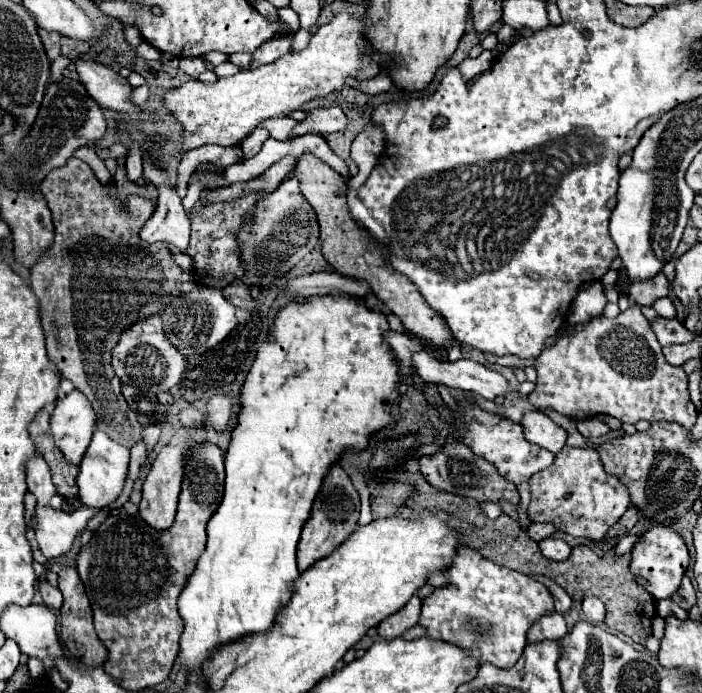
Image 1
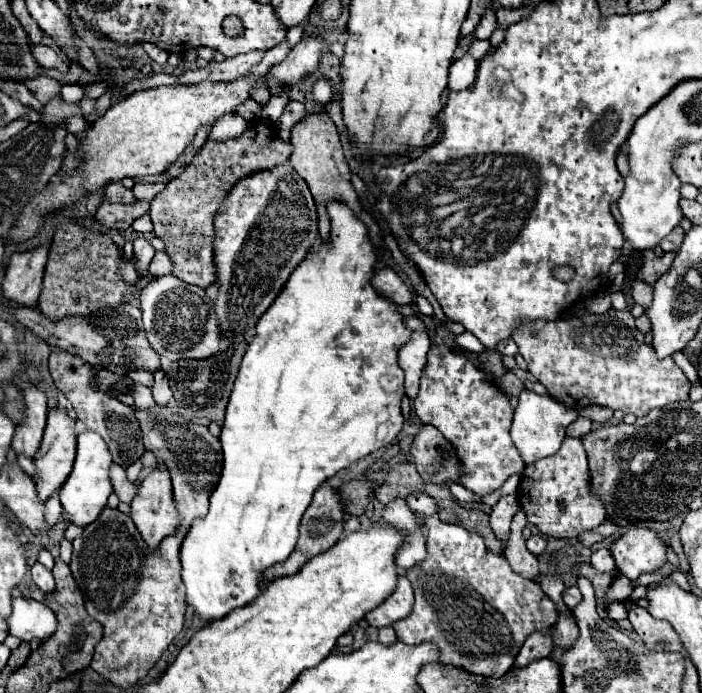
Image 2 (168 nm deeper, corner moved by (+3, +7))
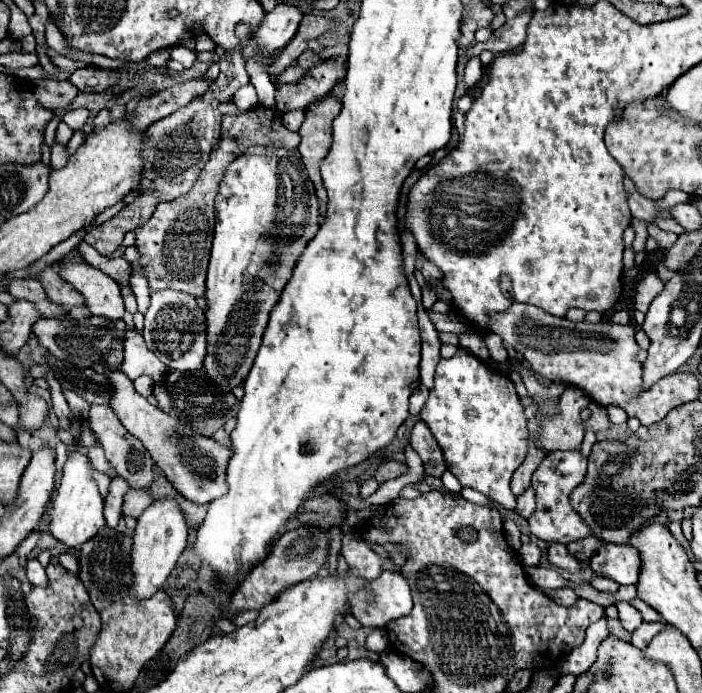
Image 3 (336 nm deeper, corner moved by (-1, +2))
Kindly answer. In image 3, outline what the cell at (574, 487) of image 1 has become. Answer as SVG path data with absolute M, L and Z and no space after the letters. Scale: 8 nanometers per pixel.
M555 450L541 462L541 468L537 468L537 472L533 474L537 508L527 520L531 534L535 534L545 542L559 542L559 544L569 544L573 540L581 540L591 534L591 528L585 524L581 514L571 508L569 502L571 492L583 482L585 472L587 472L587 458L581 454L581 450L565 450L565 452Z

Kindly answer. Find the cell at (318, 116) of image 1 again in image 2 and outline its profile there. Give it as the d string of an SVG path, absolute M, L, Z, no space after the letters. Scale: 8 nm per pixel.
M289 101L289 105L285 107L283 115L279 117L277 121L277 131L279 131L279 137L283 141L289 141L289 131L295 123L299 123L301 119L305 119L305 105L299 103L299 101Z

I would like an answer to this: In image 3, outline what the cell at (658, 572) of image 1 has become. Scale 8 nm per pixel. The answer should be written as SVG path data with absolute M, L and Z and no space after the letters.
M603 544L591 556L589 568L619 584L637 584L641 574L641 554L631 544Z

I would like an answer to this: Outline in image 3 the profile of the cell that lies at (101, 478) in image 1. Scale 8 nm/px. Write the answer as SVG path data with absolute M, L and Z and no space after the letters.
M61 430L59 438L65 446L69 446L69 456L63 466L63 476L61 476L61 482L57 488L57 496L53 500L49 530L59 542L63 542L69 548L75 548L75 546L81 546L83 542L87 542L89 538L93 538L97 534L97 530L101 526L105 526L105 516L103 516L105 500L99 494L99 488L93 478L93 470L91 470L91 462L87 458L87 454L81 454L75 448L75 442L67 432Z

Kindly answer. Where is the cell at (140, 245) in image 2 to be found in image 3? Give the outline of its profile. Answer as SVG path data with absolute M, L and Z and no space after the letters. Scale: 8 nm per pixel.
M137 268L137 272L133 272L129 284L131 284L133 294L135 294L135 298L137 298L139 312L145 314L145 310L147 310L147 306L149 306L149 280L147 280L145 274Z

